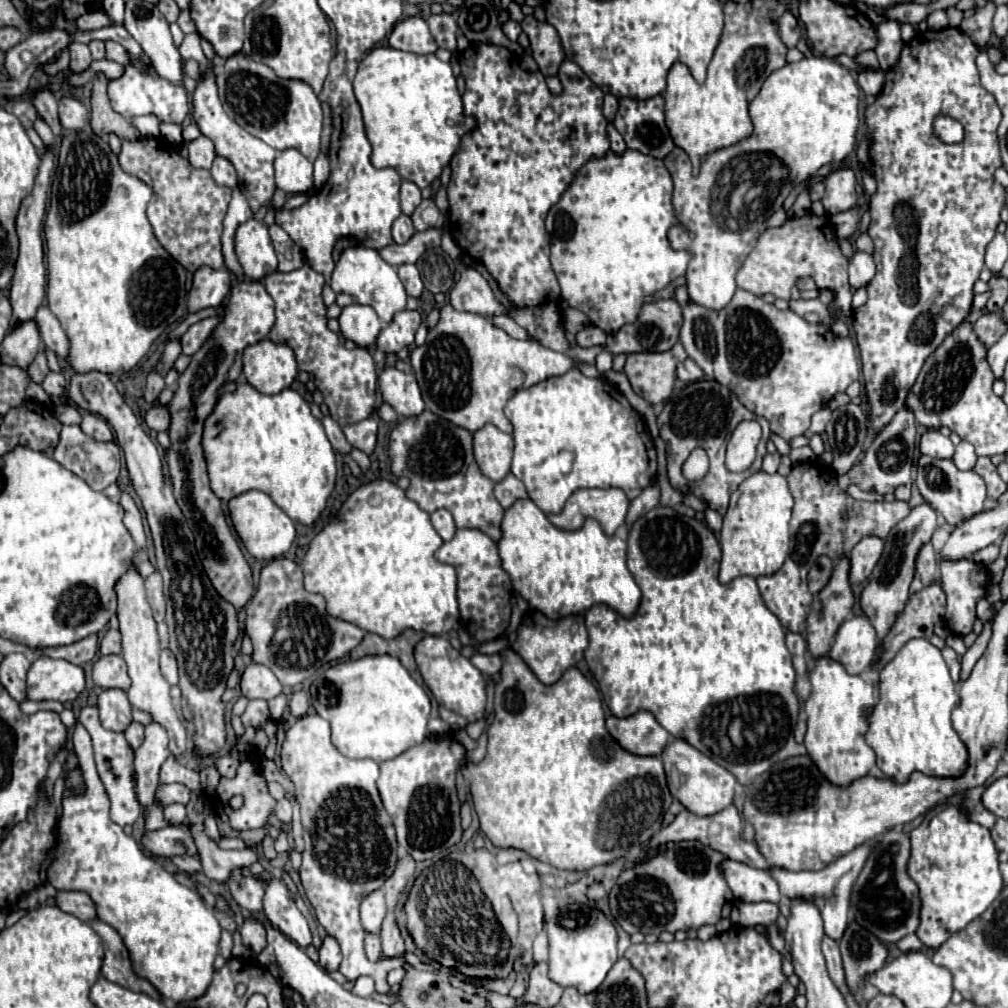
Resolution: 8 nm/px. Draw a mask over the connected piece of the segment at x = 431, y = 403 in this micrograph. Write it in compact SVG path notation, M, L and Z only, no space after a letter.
M443 305L439 323L429 331L425 345L411 351L411 365L429 411L471 433L485 423L493 423L503 433L511 433L513 425L503 415L503 407L513 393L549 377L565 375L571 369L571 359L565 353L541 347L535 341L509 337L503 329L493 327L483 315Z

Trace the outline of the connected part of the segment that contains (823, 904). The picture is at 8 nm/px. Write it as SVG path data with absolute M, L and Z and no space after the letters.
M859 845L857 849L853 849L851 853L839 857L837 861L829 863L825 869L821 871L787 871L787 869L781 869L781 867L769 867L769 875L779 883L779 889L781 889L781 895L785 895L787 899L803 899L803 901L813 901L817 905L817 909L821 911L821 917L823 919L824 933L827 933L831 939L841 939L845 927L847 927L847 921L849 921L849 893L851 893L851 887L857 879L857 875L861 873L863 865L865 865L865 859L869 857L869 847L867 845Z

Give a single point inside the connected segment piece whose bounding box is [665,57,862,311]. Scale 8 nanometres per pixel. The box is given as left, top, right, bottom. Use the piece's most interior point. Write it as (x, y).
(806, 115)

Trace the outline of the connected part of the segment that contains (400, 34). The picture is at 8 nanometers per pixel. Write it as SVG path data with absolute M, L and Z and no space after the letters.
M409 17L405 21L399 21L389 35L389 45L393 49L417 55L429 55L439 49L423 17Z

